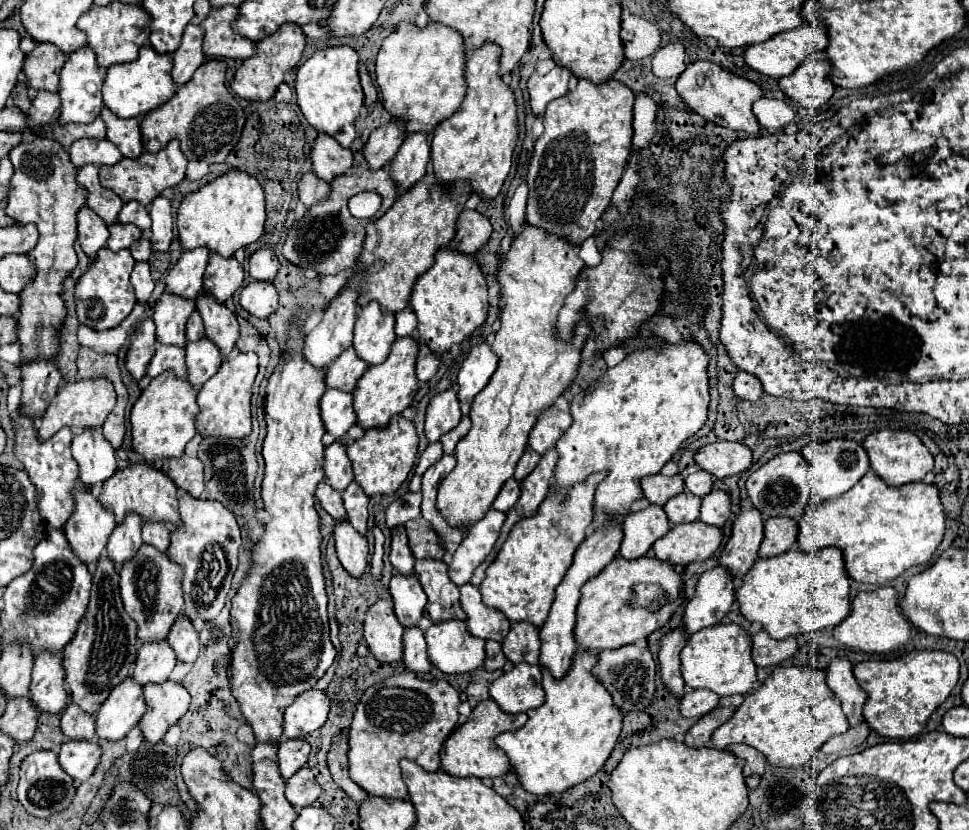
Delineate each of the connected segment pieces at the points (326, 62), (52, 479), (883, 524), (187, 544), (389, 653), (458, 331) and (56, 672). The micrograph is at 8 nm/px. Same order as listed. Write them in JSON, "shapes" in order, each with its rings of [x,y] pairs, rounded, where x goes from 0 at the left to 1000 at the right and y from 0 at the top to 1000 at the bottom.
{"shapes":[[[[342,55],[329,60],[309,80],[304,96],[307,125],[315,145],[325,157],[333,157],[340,164],[346,164],[356,149],[366,147],[375,128],[375,108],[370,101],[368,82],[370,82],[370,67],[360,55]]],[[[22,499],[18,501],[18,520],[15,520],[15,549],[26,559],[26,569],[30,571],[32,581],[36,583],[38,593],[38,610],[42,624],[59,639],[65,639],[69,627],[73,624],[77,614],[77,602],[75,602],[75,588],[79,583],[79,561],[77,554],[73,552],[73,518],[65,516],[61,518],[53,530],[40,533],[38,530],[38,518],[32,508],[32,504],[24,504]]],[[[897,566],[886,583],[882,583],[874,595],[866,600],[858,600],[853,605],[845,605],[839,612],[833,612],[829,624],[825,627],[822,660],[829,665],[841,665],[851,658],[862,658],[870,665],[874,692],[893,704],[911,706],[913,701],[924,699],[936,684],[957,680],[971,655],[975,643],[975,617],[969,602],[969,590],[963,583],[942,581],[928,588],[915,586],[901,566]]],[[[189,595],[185,600],[185,619],[189,636],[176,641],[176,658],[172,670],[176,677],[189,684],[189,740],[197,749],[216,749],[232,730],[232,720],[238,711],[238,699],[245,687],[245,663],[249,655],[249,639],[243,629],[243,622],[222,602],[205,602]]],[[[404,720],[391,723],[377,740],[377,771],[391,798],[412,798],[416,793],[416,754],[406,740]]],[[[453,301],[449,318],[430,335],[422,366],[430,381],[432,407],[453,429],[465,422],[465,417],[476,414],[503,386],[505,364],[501,333],[488,308],[478,308],[470,301]]],[[[44,788],[44,793],[36,793],[36,802],[32,810],[30,841],[40,858],[53,863],[63,860],[69,851],[63,798],[63,788]]]]}

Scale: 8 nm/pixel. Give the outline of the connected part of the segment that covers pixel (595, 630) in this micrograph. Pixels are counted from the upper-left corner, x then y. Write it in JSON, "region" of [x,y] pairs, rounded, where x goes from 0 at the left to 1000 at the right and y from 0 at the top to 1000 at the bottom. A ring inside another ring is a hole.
{"region":[[[637,670],[631,680],[626,680],[614,696],[606,699],[600,711],[598,730],[595,730],[595,749],[593,749],[593,776],[595,781],[618,786],[618,783],[635,783],[647,776],[653,776],[655,771],[668,769],[672,761],[684,757],[695,737],[699,735],[703,716],[703,694],[695,687],[695,682],[688,682],[688,677],[680,677],[678,672],[655,672],[645,675]],[[653,704],[682,704],[682,708],[688,713],[688,725],[684,725],[678,735],[676,733],[662,733],[651,730],[649,723],[653,718],[651,706]]]}

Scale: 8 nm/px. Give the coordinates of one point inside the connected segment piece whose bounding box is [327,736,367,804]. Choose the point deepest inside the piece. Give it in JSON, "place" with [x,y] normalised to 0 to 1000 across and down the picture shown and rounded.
{"place":[348,911]}

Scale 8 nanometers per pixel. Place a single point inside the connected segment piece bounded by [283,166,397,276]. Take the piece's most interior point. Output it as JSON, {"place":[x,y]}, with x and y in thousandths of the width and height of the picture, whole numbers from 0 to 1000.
{"place":[340,289]}

